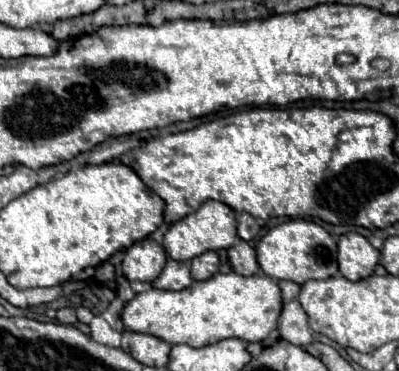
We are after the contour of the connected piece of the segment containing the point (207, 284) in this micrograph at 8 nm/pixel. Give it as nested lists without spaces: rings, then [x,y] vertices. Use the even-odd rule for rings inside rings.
[[[235,272],[221,274],[203,282],[193,282],[179,292],[151,288],[137,294],[123,310],[127,330],[153,334],[169,344],[187,344],[201,348],[225,338],[241,338],[243,342],[265,340],[279,322],[283,296],[279,284],[269,276],[241,276]]]

